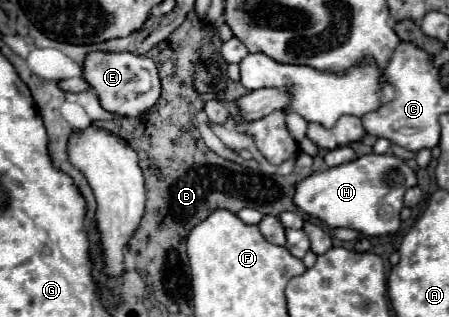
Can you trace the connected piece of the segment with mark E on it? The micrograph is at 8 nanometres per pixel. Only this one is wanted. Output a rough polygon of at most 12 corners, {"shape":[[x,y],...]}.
{"shape":[[91,52],[85,80],[129,118],[161,94],[157,66],[131,52]]}

